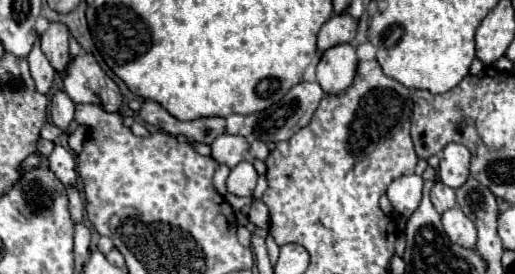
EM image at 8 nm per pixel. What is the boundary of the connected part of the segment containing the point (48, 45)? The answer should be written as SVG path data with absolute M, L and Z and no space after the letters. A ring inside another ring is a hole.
M50 23L50 27L42 33L42 51L46 53L56 73L62 73L68 65L68 59L70 59L68 39L70 39L68 27L62 23Z

